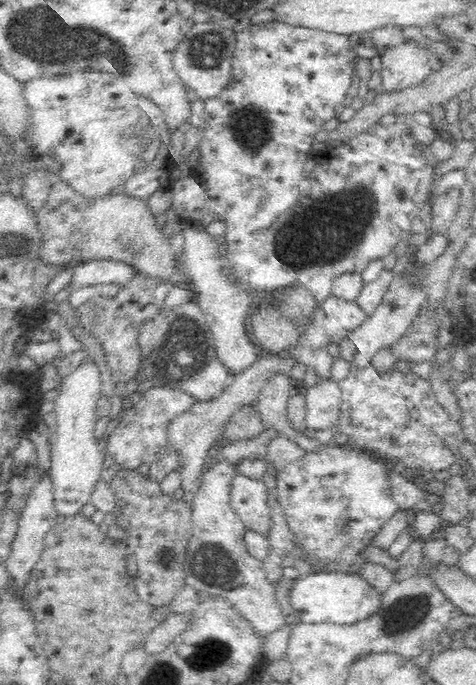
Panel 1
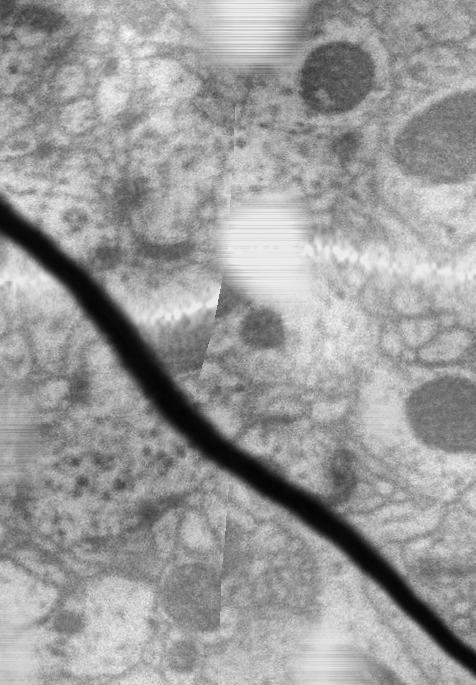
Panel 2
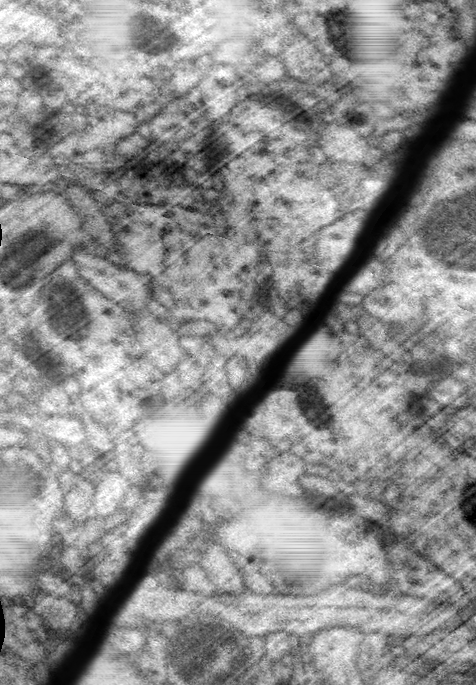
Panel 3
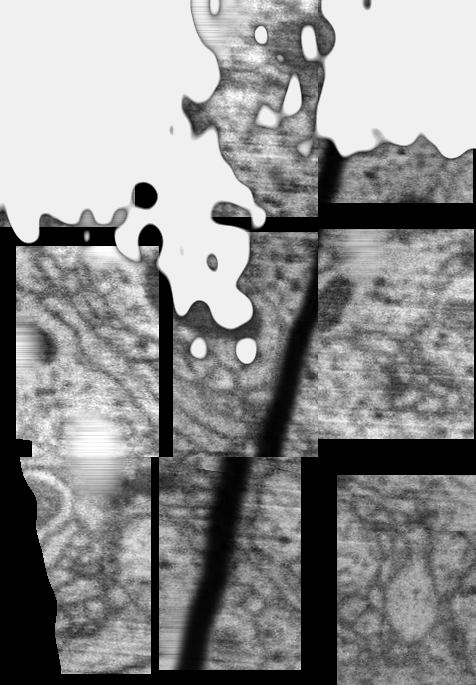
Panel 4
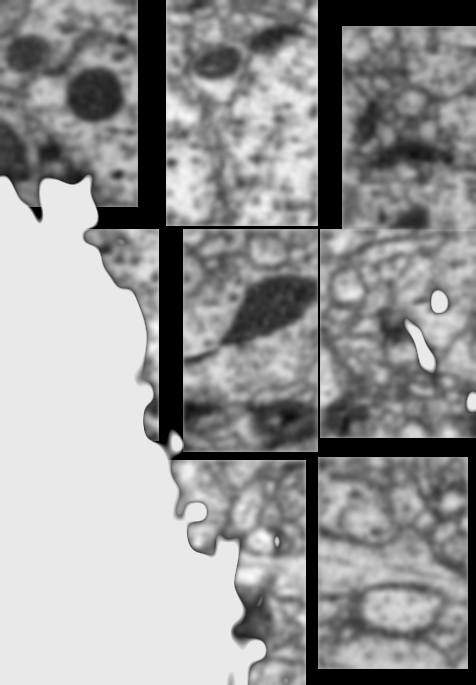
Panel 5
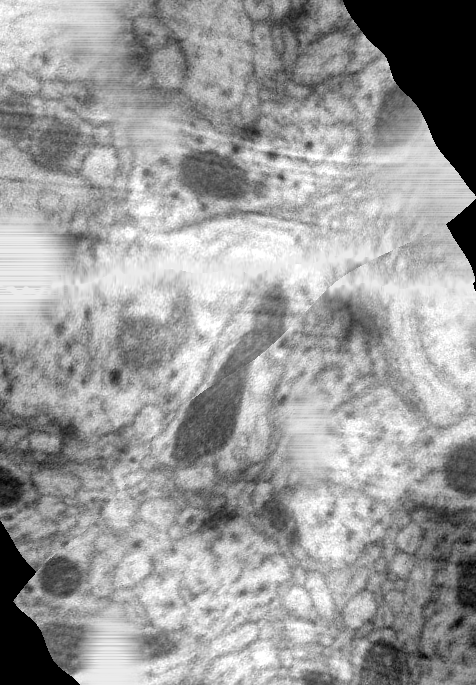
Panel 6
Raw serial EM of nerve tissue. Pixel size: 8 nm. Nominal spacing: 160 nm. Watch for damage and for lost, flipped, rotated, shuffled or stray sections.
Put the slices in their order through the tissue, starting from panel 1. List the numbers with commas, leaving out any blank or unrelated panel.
1, 4, 5, 3, 2, 6

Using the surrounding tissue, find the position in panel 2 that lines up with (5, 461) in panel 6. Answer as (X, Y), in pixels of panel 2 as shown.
(2, 386)

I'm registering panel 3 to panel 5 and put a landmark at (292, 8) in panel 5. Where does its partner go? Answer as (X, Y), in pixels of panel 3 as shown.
(271, 73)

